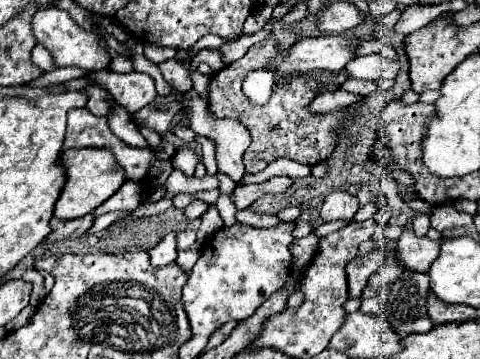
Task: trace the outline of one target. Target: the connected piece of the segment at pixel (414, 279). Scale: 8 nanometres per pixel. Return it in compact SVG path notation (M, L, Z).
M395 240L389 242L387 246L387 260L383 262L381 270L367 282L361 294L359 310L363 314L371 314L387 320L393 326L393 330L399 334L399 338L417 332L429 332L433 328L433 322L425 308L427 294L429 294L429 278L425 278L425 274L409 274L409 270L401 270L399 266L393 266L393 248L395 248Z

